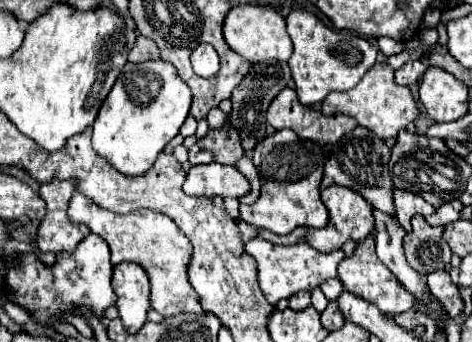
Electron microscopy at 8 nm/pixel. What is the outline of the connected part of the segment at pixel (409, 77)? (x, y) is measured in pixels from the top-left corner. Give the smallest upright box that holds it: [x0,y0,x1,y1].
[396,60,428,86]

